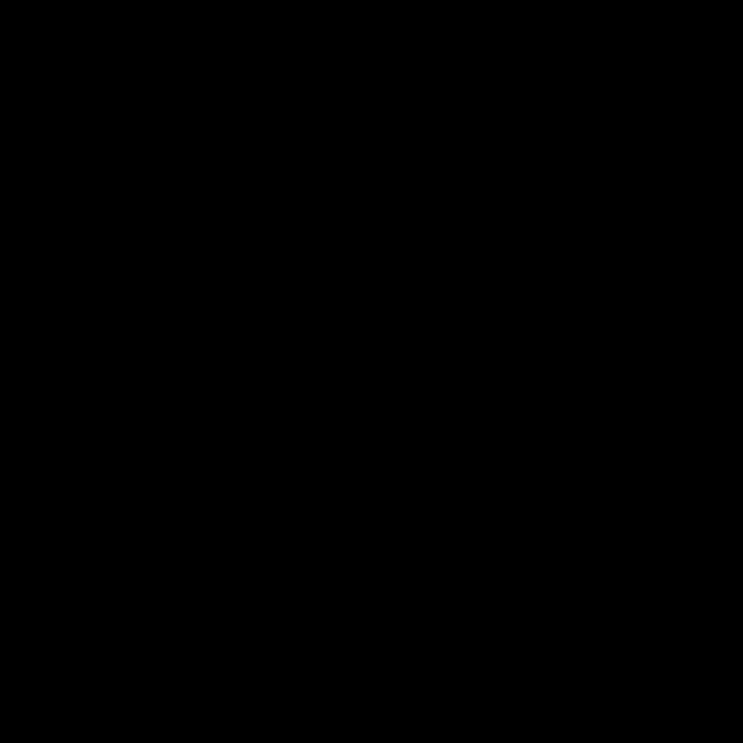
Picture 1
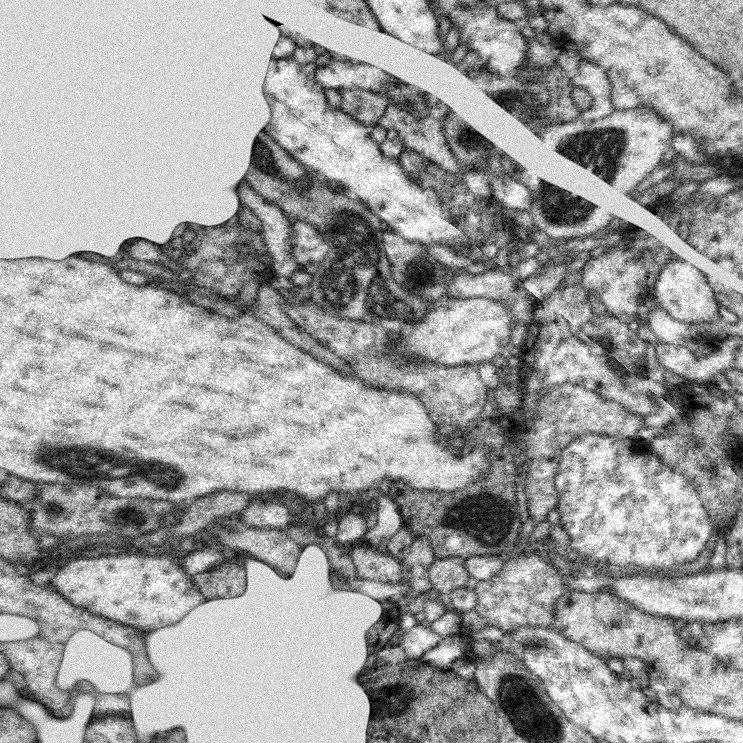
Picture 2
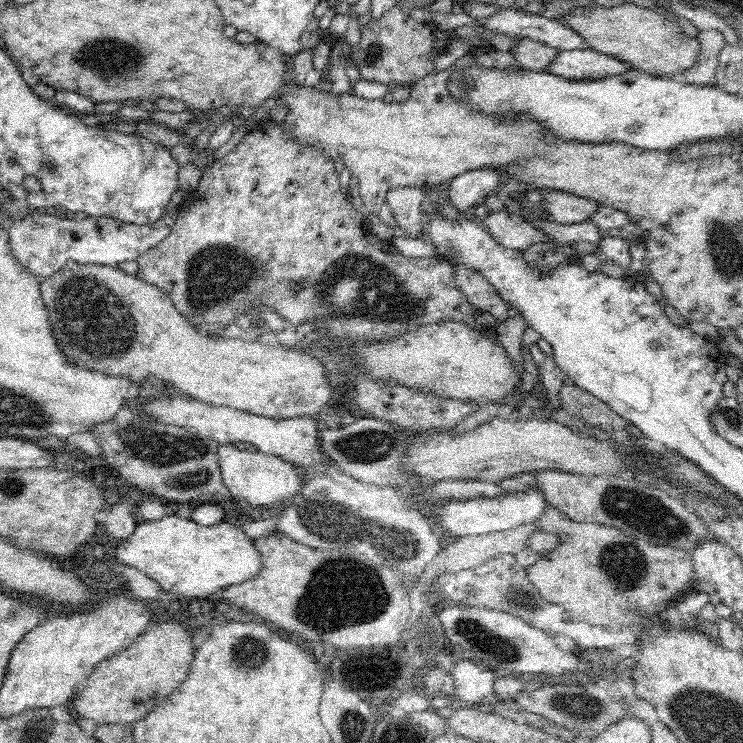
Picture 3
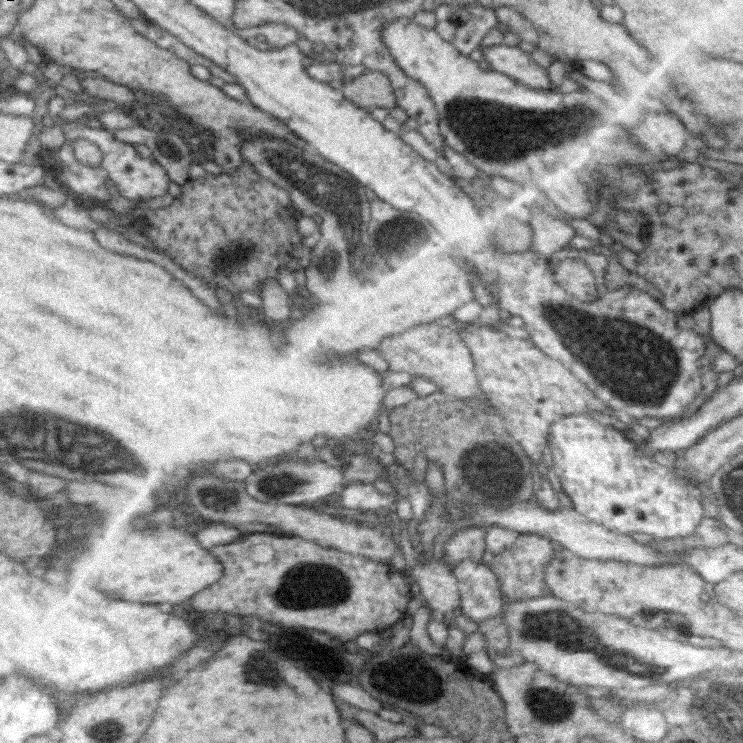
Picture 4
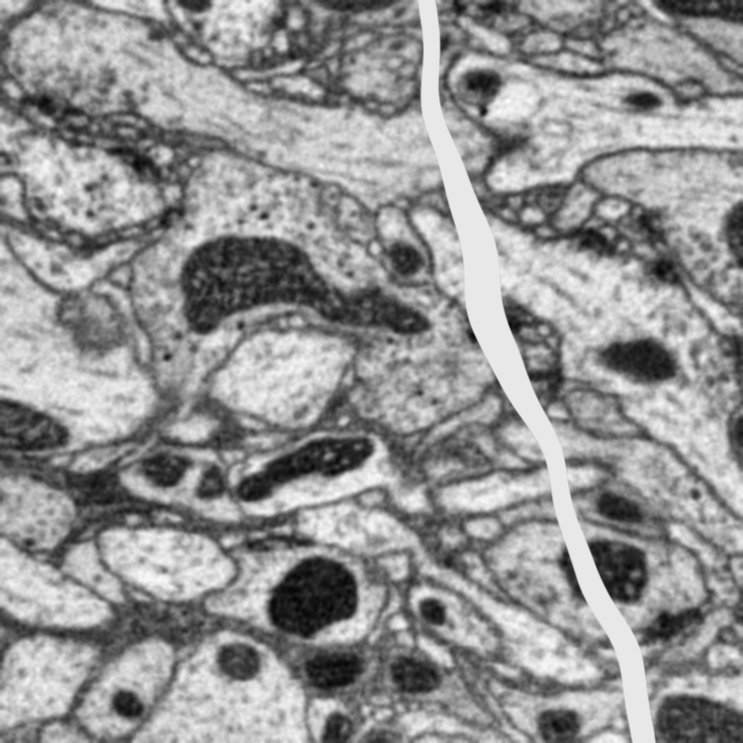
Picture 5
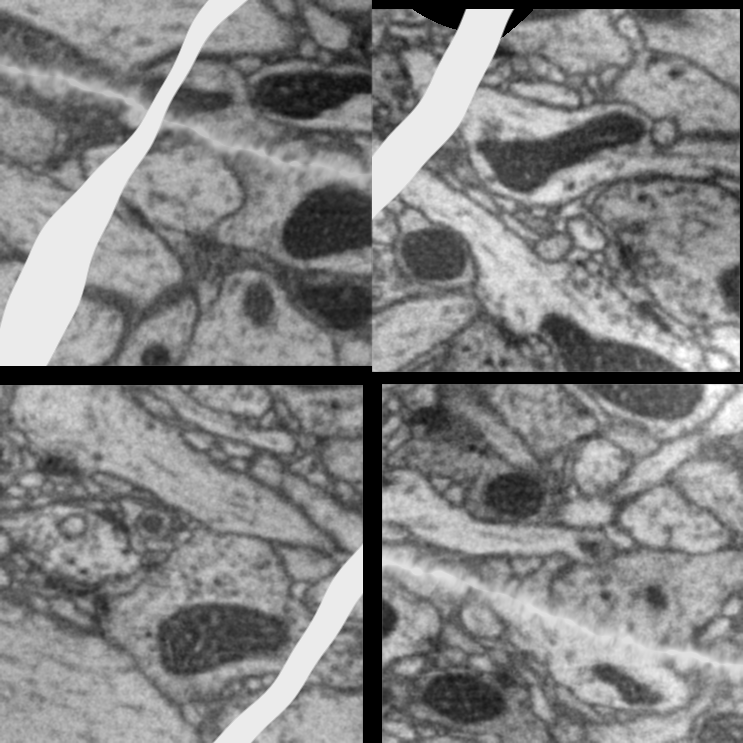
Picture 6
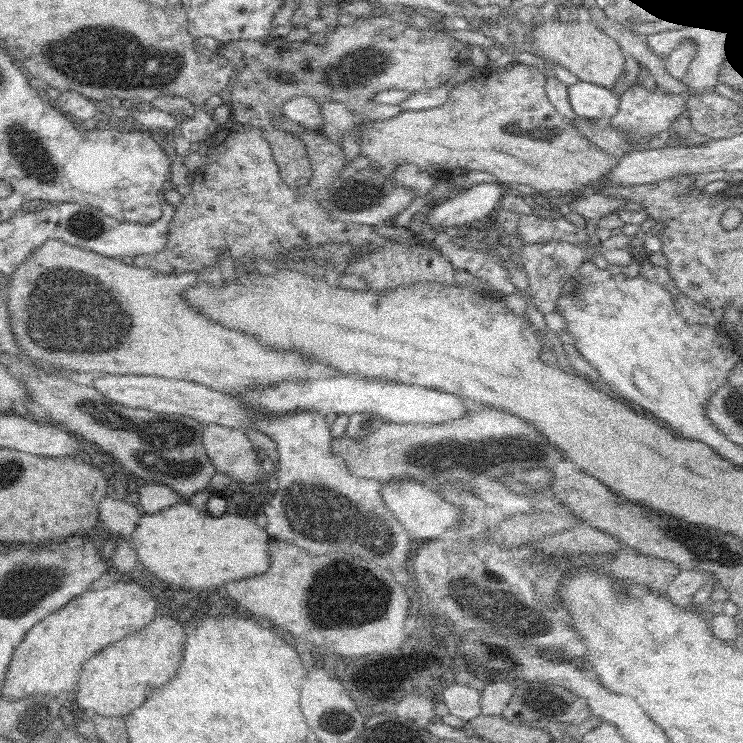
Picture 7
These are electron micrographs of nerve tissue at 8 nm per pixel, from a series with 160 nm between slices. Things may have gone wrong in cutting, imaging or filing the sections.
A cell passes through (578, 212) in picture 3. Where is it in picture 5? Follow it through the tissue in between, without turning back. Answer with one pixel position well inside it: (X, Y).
(577, 208)

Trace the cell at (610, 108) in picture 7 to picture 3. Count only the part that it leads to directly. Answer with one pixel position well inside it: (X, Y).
(582, 64)

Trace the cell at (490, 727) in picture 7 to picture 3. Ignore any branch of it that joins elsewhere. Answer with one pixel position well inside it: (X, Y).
(515, 739)

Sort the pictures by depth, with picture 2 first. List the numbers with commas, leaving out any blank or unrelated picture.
2, 4, 6, 5, 3, 7

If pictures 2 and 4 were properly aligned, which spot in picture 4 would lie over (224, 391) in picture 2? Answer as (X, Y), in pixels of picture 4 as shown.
(214, 387)

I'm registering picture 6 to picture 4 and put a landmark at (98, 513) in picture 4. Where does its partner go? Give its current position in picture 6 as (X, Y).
(89, 116)

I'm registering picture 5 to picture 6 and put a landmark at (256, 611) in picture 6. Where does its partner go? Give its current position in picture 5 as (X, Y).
(275, 243)

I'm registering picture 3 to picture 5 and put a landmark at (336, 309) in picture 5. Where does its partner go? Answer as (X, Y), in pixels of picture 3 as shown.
(329, 312)

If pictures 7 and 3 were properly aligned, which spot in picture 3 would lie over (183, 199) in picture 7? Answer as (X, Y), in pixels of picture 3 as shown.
(191, 209)

